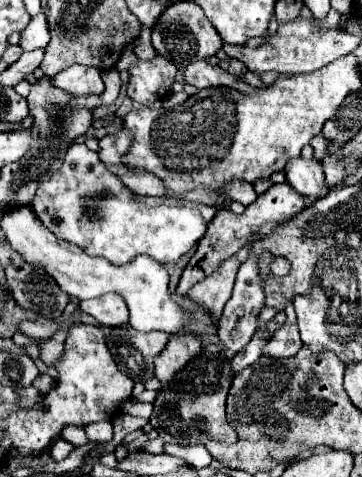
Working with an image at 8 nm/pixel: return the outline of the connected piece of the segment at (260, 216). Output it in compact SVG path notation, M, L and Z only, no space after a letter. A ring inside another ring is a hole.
M286 182L284 184L274 184L268 192L260 194L258 200L252 206L248 206L244 210L244 214L240 214L240 216L230 212L228 208L218 210L218 214L210 220L204 238L198 242L196 254L190 258L190 264L182 272L182 278L176 286L176 294L186 294L196 282L210 276L226 258L234 256L258 232L258 228L262 224L266 224L266 222L280 224L280 222L284 222L284 218L292 218L292 216L300 214L302 210L304 210L304 200L300 200L300 194L296 190L292 190L292 186L286 184Z

